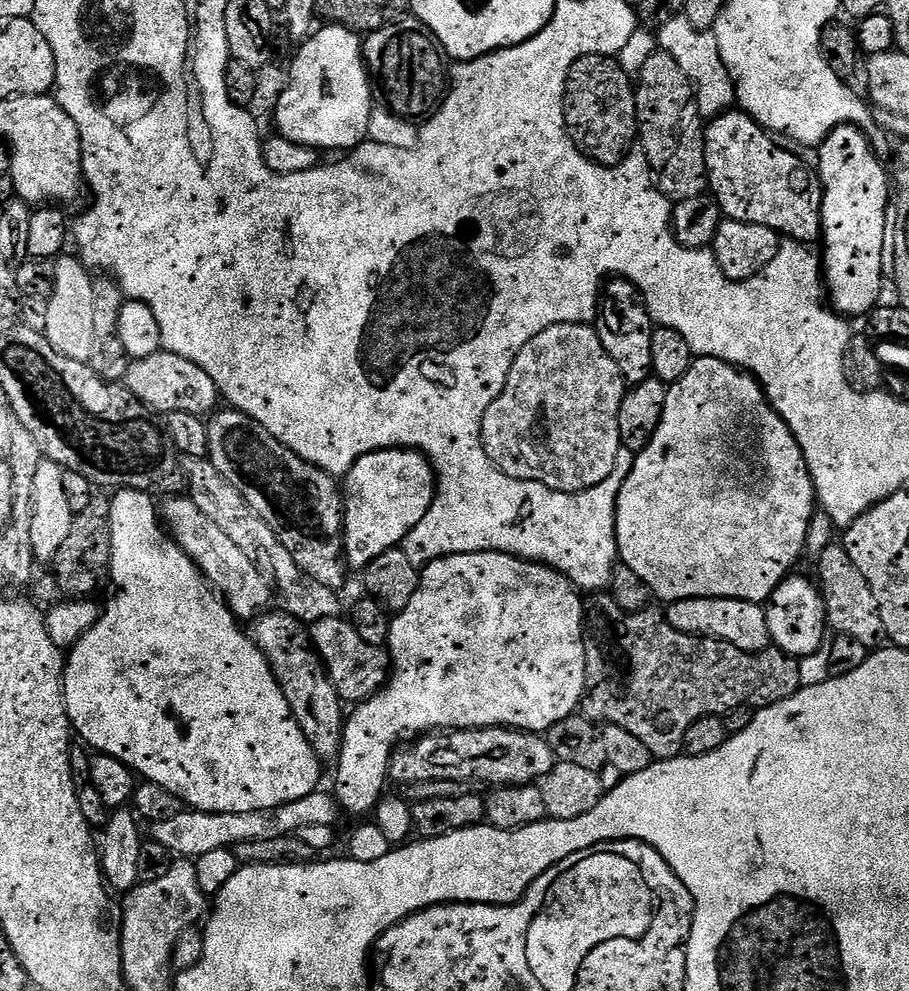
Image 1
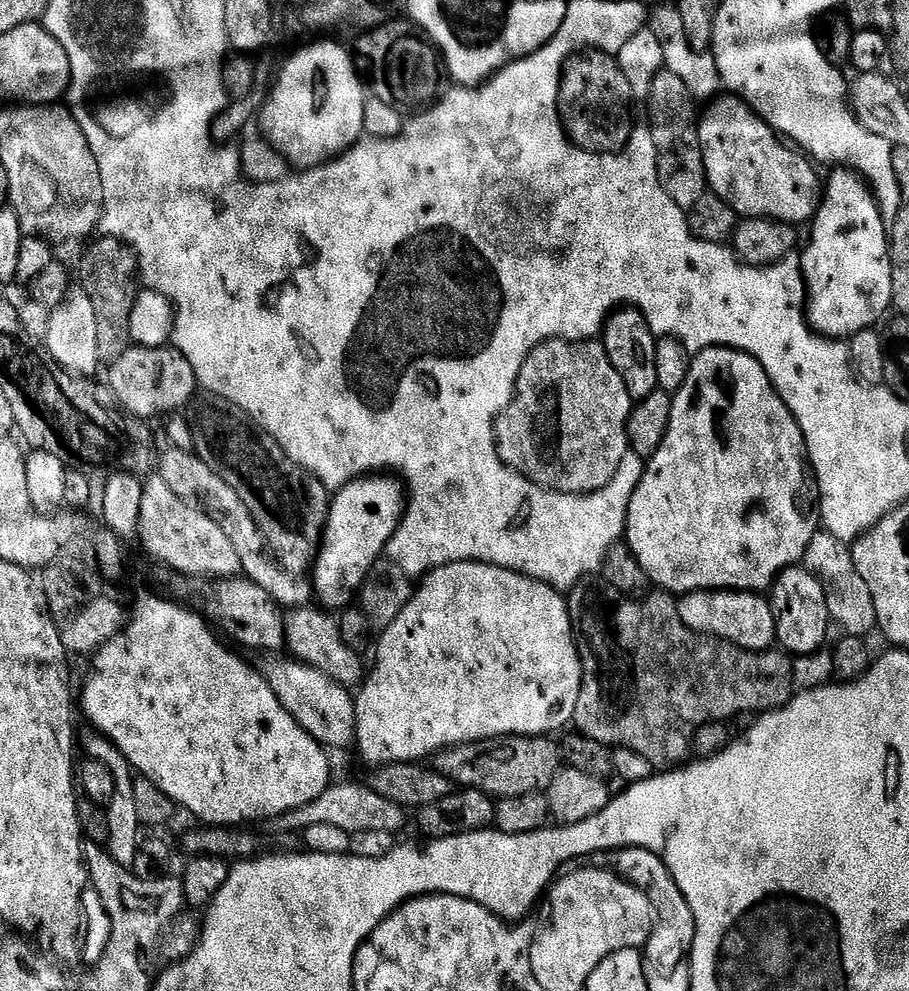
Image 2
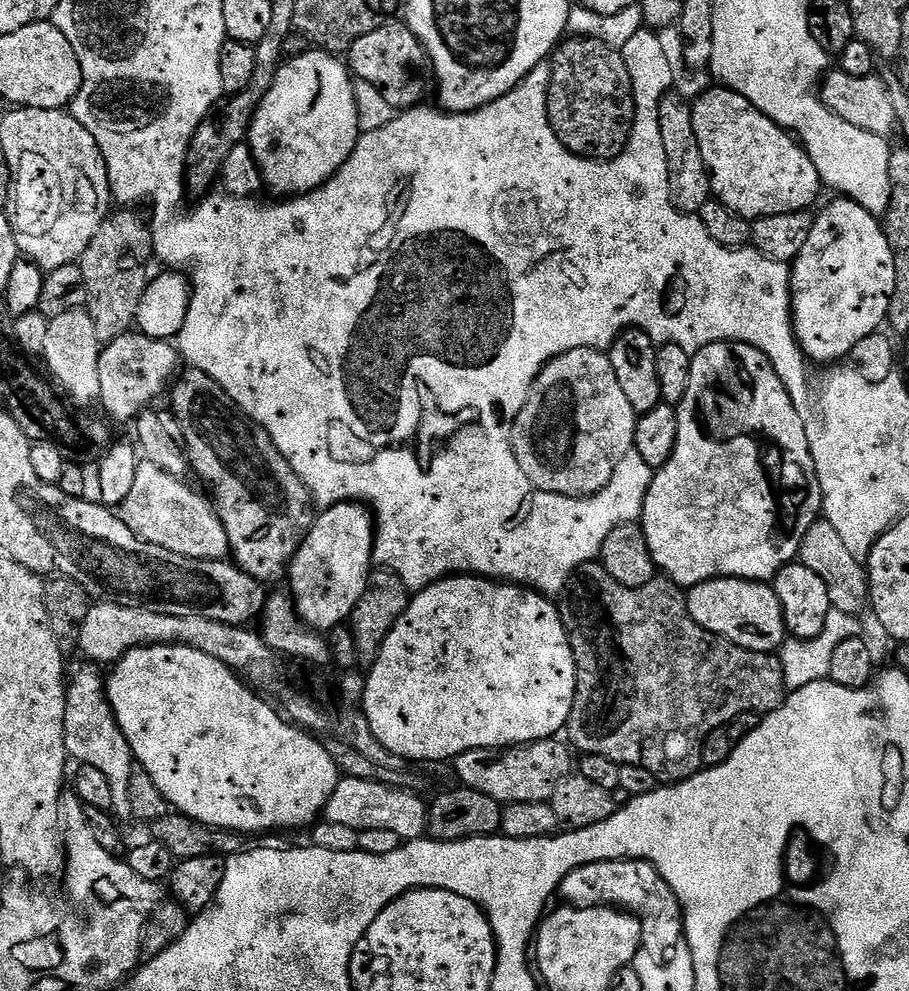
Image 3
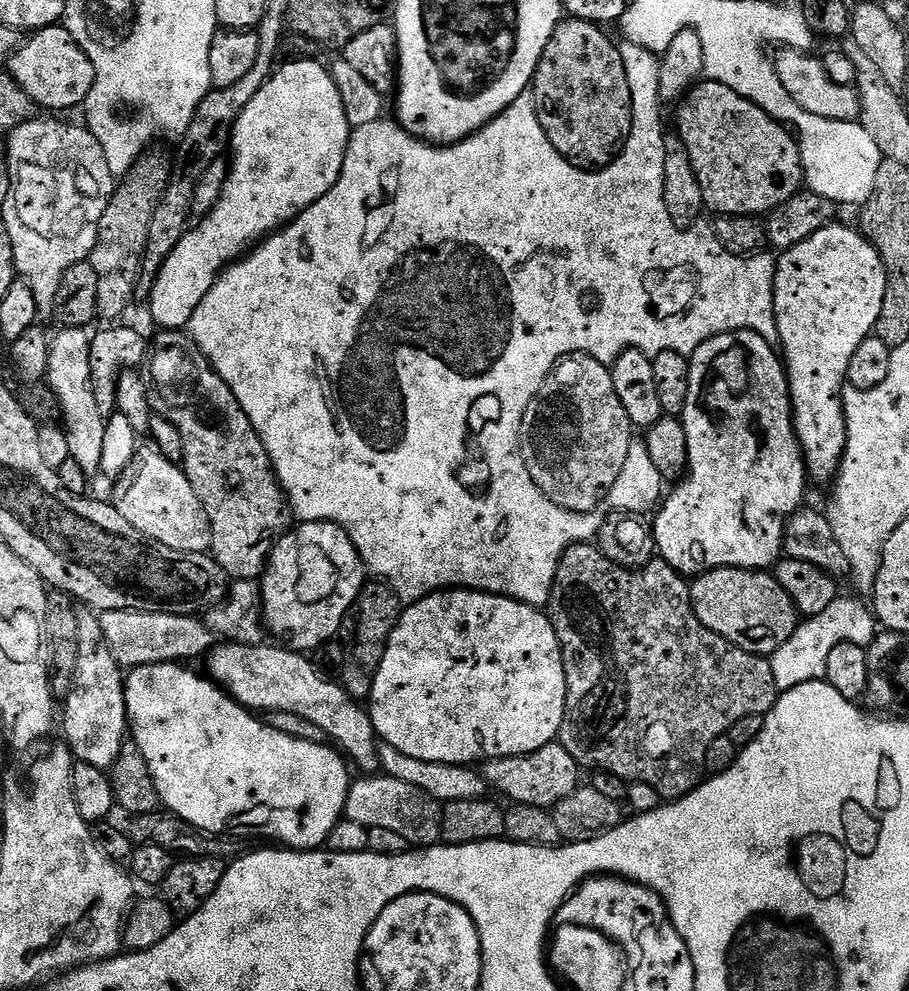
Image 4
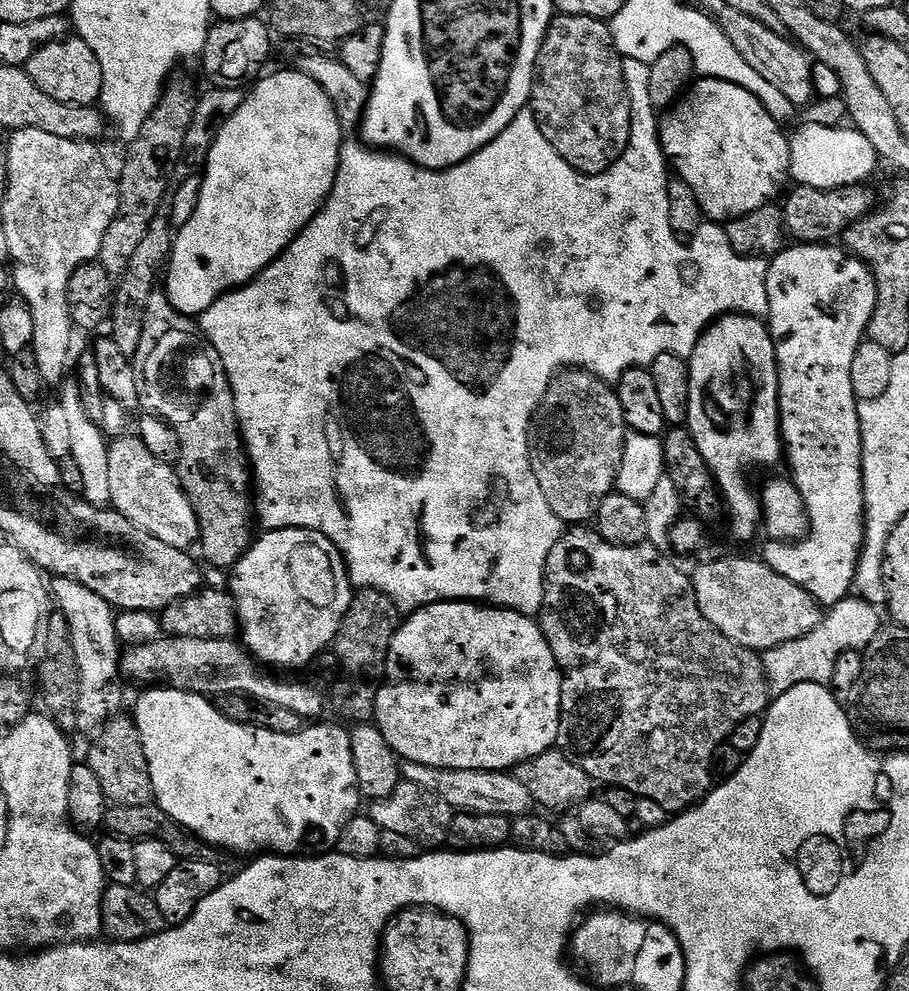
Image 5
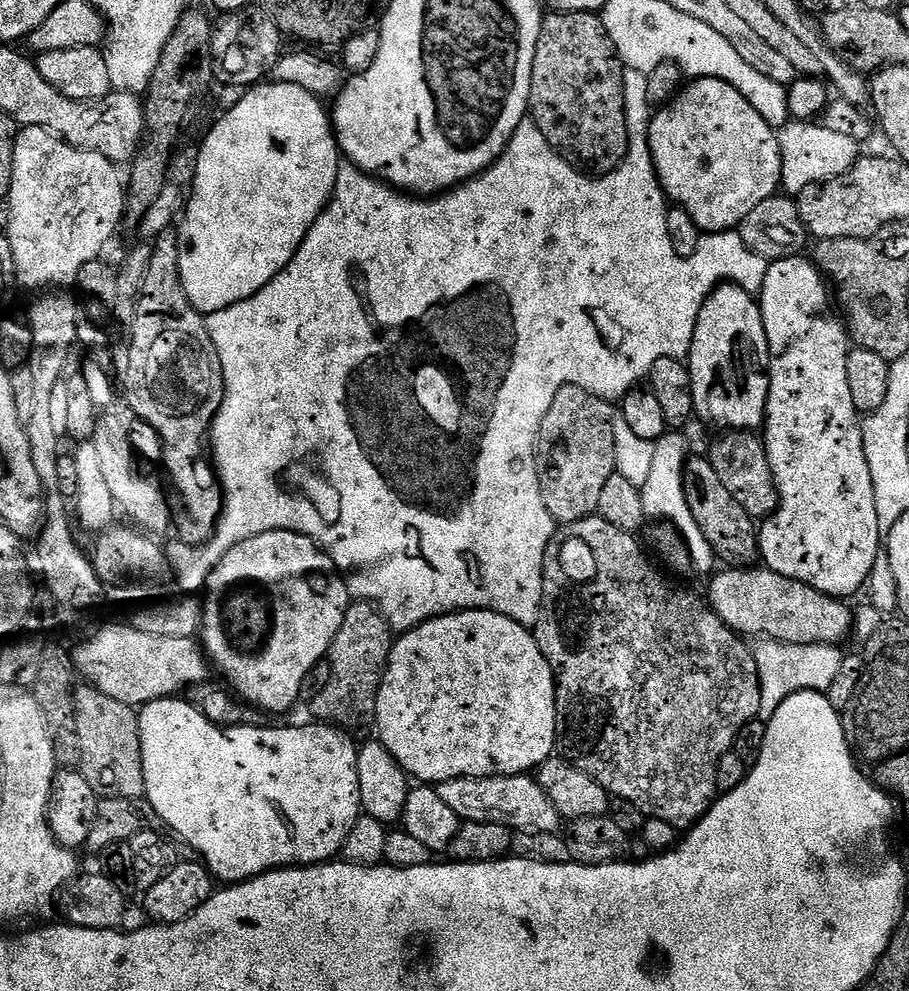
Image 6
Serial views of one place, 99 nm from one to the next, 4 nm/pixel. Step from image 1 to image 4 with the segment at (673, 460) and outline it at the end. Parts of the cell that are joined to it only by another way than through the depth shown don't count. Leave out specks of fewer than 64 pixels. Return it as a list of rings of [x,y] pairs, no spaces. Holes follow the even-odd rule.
[[[751,330],[723,332],[702,342],[702,346],[698,346],[698,350],[690,354],[690,390],[686,394],[686,406],[682,413],[688,443],[688,467],[683,477],[685,480],[672,493],[670,491],[667,493],[666,499],[655,513],[656,520],[654,519],[654,535],[659,559],[667,562],[673,570],[685,578],[695,578],[710,568],[771,569],[781,559],[784,550],[784,532],[788,528],[788,521],[805,507],[804,495],[808,492],[808,484],[810,485],[808,465],[804,461],[804,453],[794,423],[792,391],[788,389],[786,365],[778,355],[777,349],[772,347],[773,345],[766,338]]]

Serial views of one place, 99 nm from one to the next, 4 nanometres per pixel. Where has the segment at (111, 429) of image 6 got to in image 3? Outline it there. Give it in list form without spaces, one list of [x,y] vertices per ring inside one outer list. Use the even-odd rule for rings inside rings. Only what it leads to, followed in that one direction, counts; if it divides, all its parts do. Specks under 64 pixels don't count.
[[[137,463],[134,486],[118,505],[120,519],[134,530],[134,534],[154,546],[162,546],[162,550],[203,560],[225,559],[229,555],[228,539],[217,509],[183,483],[183,479],[164,473],[156,465]]]

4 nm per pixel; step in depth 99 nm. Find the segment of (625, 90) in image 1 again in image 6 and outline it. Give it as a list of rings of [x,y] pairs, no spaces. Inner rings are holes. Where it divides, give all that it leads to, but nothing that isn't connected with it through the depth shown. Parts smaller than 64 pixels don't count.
[[[552,10],[545,15],[534,54],[530,116],[550,146],[585,173],[614,172],[628,157],[625,67],[597,13]]]

